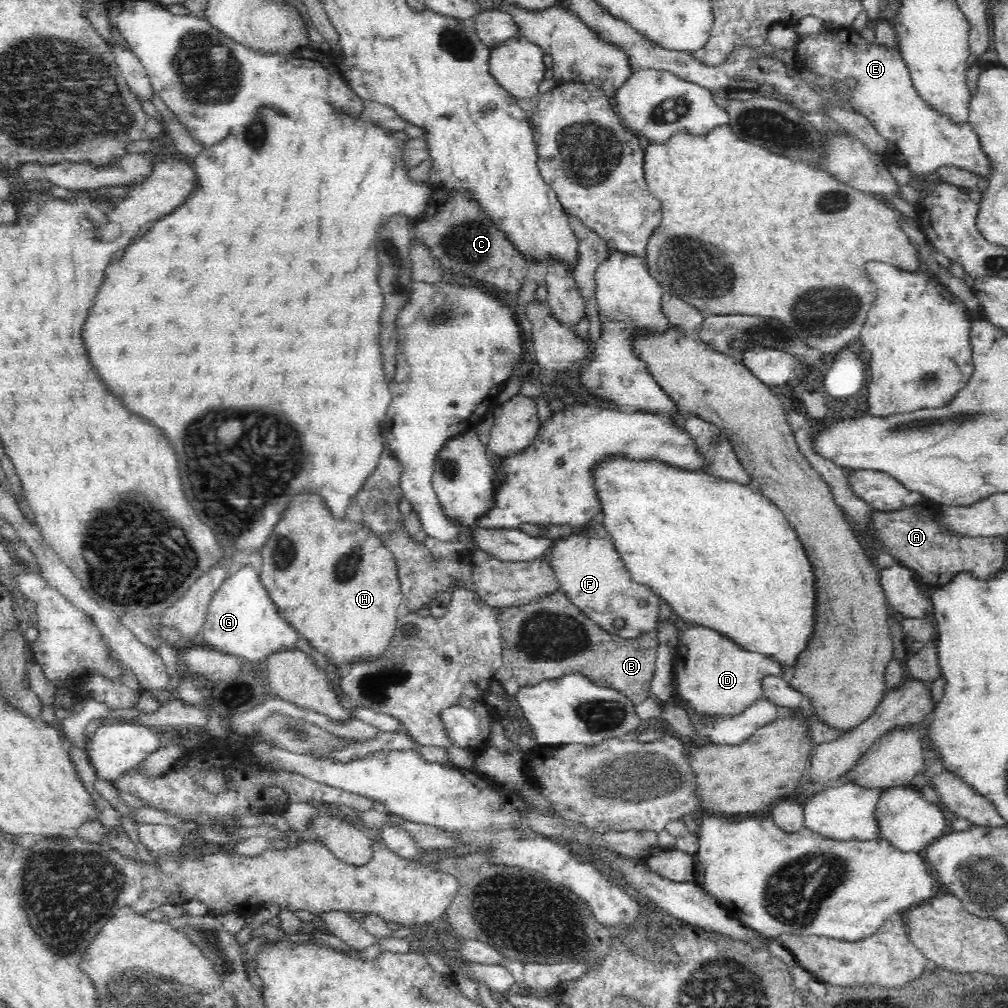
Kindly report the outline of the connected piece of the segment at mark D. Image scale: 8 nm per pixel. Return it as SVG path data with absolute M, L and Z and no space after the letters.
M695 625L680 632L677 661L674 664L675 699L690 704L701 716L736 716L761 698L764 677L788 677L789 674L785 666L771 656L743 649L712 628Z

